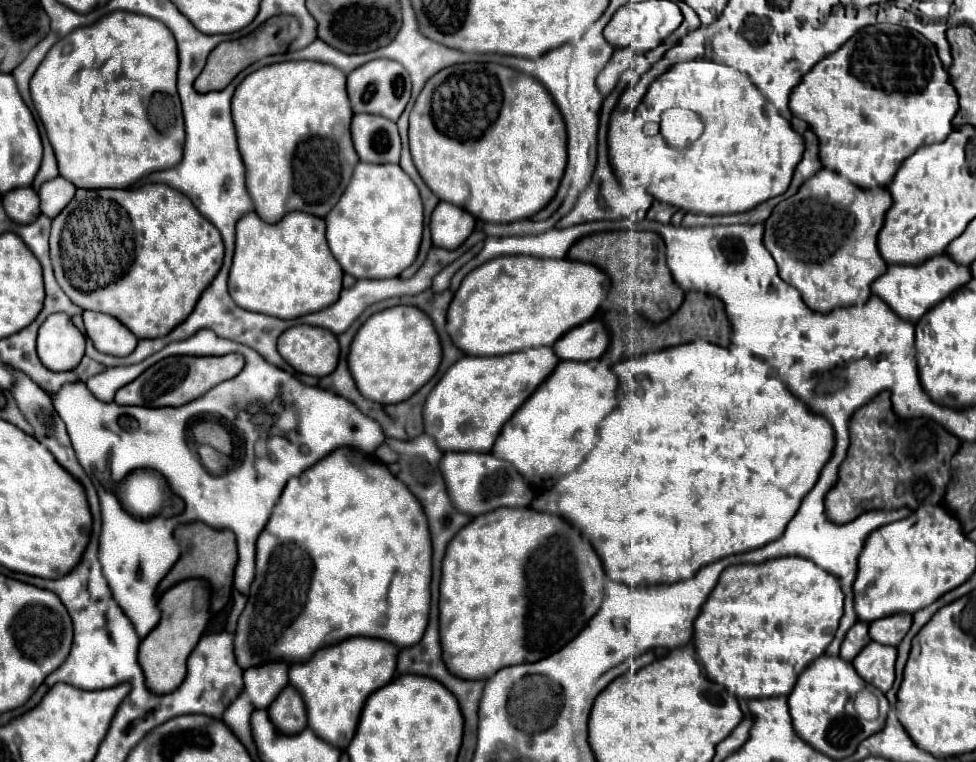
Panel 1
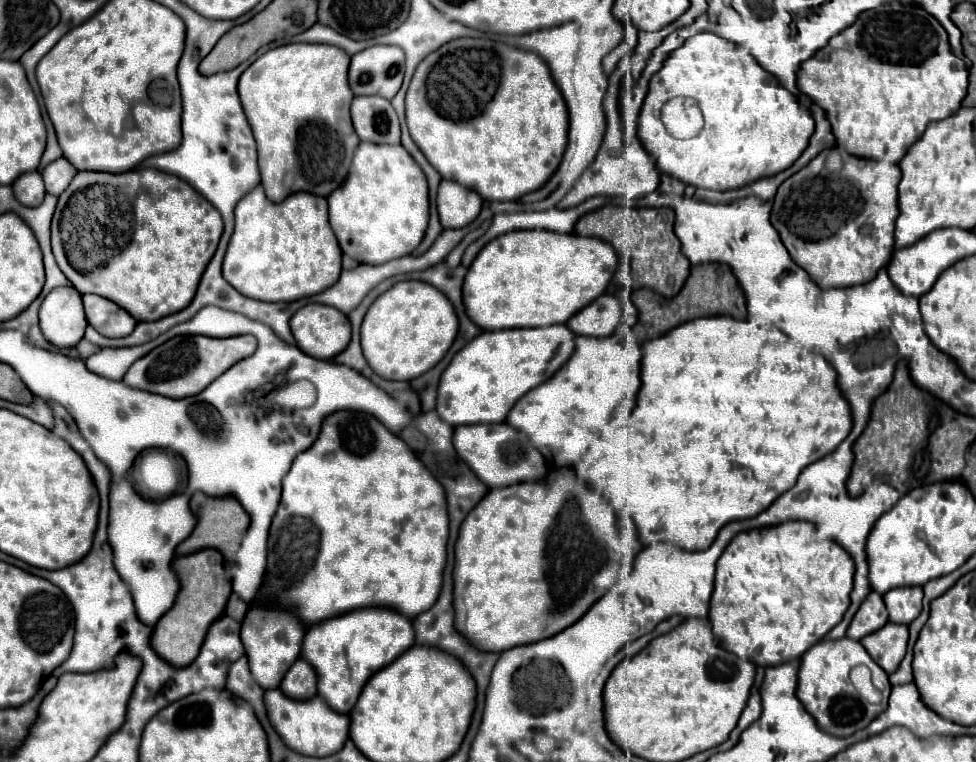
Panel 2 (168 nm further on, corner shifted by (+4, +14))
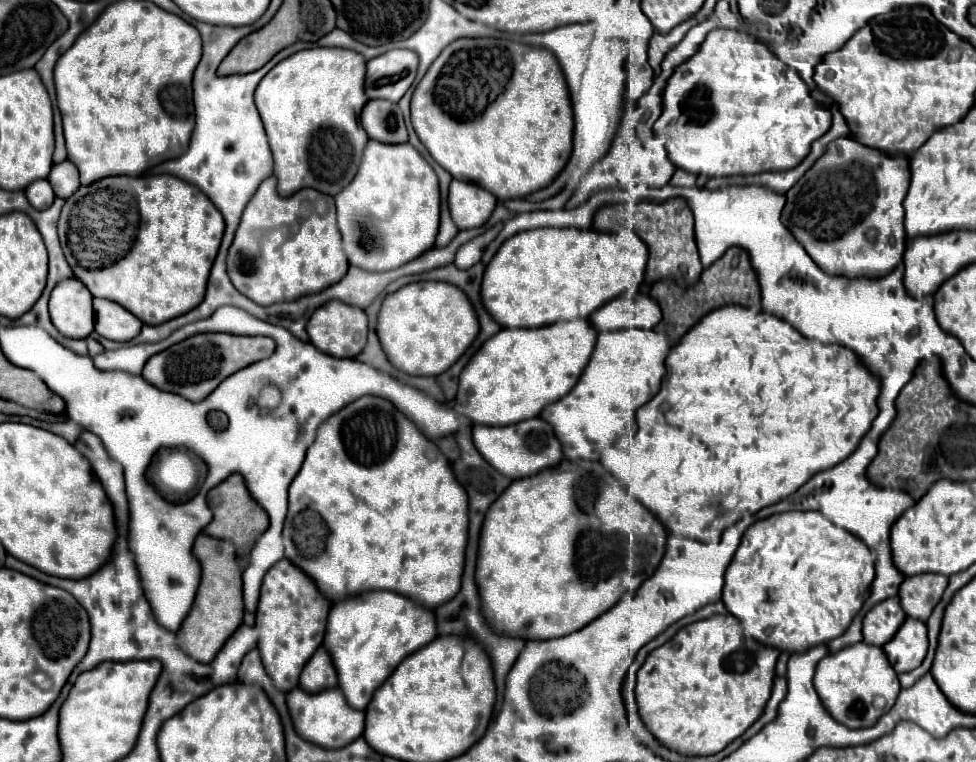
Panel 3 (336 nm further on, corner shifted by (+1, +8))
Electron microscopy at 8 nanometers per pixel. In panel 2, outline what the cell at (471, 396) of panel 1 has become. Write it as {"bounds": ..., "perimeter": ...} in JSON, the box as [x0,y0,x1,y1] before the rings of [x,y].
{"bounds":[435,324,573,424],"perimeter":[[[565,324],[545,328],[517,328],[481,332],[467,342],[443,370],[437,386],[435,410],[447,424],[499,424],[513,404],[531,388],[551,378],[573,352],[573,332]]]}

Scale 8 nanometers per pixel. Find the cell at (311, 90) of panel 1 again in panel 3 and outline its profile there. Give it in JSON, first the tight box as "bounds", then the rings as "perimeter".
{"bounds":[256,48,368,196],"perimeter":[[[310,48],[296,52],[276,64],[256,88],[256,106],[262,116],[272,156],[274,174],[278,178],[278,192],[292,196],[302,188],[314,188],[324,194],[336,196],[356,176],[362,150],[368,142],[366,130],[360,126],[360,110],[368,102],[364,94],[366,58],[346,48]]]}

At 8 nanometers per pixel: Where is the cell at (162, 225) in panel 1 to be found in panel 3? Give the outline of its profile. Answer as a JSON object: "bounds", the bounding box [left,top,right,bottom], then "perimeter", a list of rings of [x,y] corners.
{"bounds":[58,174,224,324],"perimeter":[[[148,174],[148,176],[110,176],[110,178],[102,178],[100,182],[94,182],[92,186],[80,186],[64,204],[62,208],[62,216],[58,222],[58,236],[60,236],[60,244],[64,250],[64,256],[74,272],[74,276],[78,280],[82,280],[88,290],[92,292],[92,296],[96,298],[106,298],[112,302],[118,302],[120,306],[124,306],[126,310],[130,310],[136,318],[140,318],[144,324],[162,324],[168,322],[176,316],[182,316],[190,310],[194,310],[206,294],[206,284],[208,284],[208,276],[210,276],[210,268],[214,264],[214,258],[218,254],[220,248],[220,240],[224,234],[224,218],[218,212],[218,208],[210,202],[210,198],[200,192],[198,186],[188,184],[176,176],[170,174]]]}

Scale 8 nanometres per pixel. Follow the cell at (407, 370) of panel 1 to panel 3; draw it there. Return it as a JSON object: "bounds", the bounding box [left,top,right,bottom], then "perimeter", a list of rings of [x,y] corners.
{"bounds":[376,282,478,376],"perimeter":[[[414,282],[386,296],[376,332],[390,362],[414,376],[438,376],[446,372],[476,340],[478,316],[468,296],[448,282]]]}

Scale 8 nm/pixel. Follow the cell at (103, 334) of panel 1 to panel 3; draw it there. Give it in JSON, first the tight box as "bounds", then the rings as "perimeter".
{"bounds":[94,298,142,342],"perimeter":[[[94,298],[94,310],[96,310],[94,330],[108,340],[116,342],[132,340],[142,328],[142,322],[134,314],[128,314],[128,310],[124,310],[116,302]]]}

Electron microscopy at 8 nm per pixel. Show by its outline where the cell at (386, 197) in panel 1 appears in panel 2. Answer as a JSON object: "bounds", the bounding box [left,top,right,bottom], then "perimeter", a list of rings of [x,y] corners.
{"bounds":[327,142,429,264],"perimeter":[[[361,142],[353,156],[353,164],[349,168],[349,176],[345,178],[345,184],[341,184],[337,192],[331,192],[327,202],[329,224],[339,240],[343,254],[361,264],[385,264],[385,260],[395,260],[411,254],[423,240],[429,222],[429,194],[425,174],[403,146]]]}

